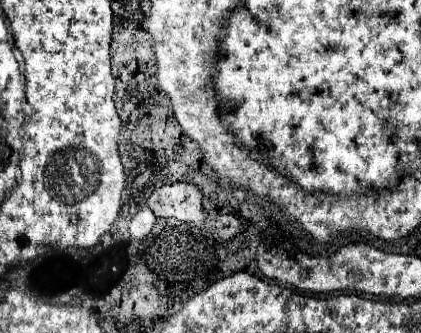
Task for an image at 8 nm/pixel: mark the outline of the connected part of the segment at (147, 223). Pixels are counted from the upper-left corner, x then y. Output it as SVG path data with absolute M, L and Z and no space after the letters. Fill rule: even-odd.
M142 206L142 208L134 214L134 218L132 218L132 222L130 222L130 230L132 230L134 238L136 238L136 240L146 238L146 236L150 234L152 226L154 226L154 220L156 220L156 216L152 214L152 210L150 210L148 206Z

